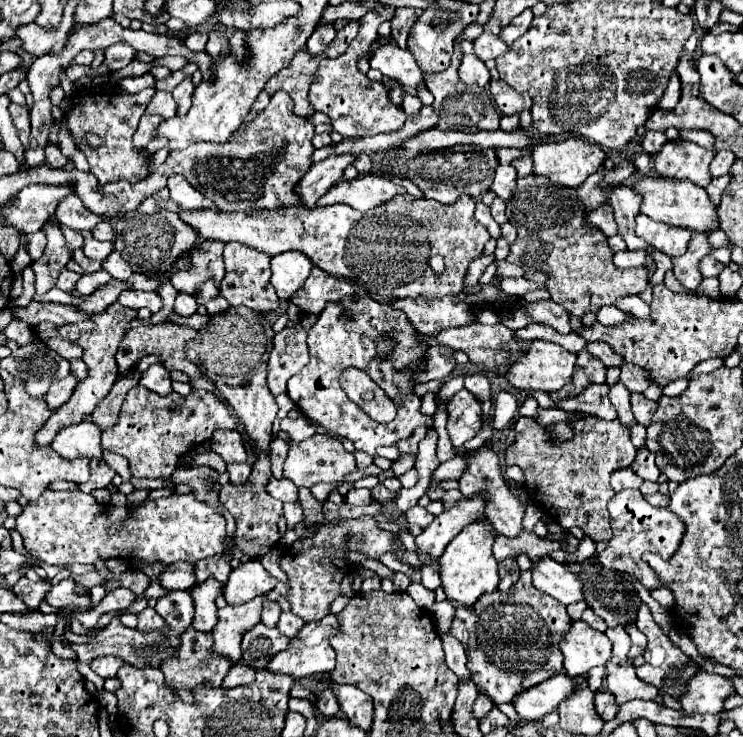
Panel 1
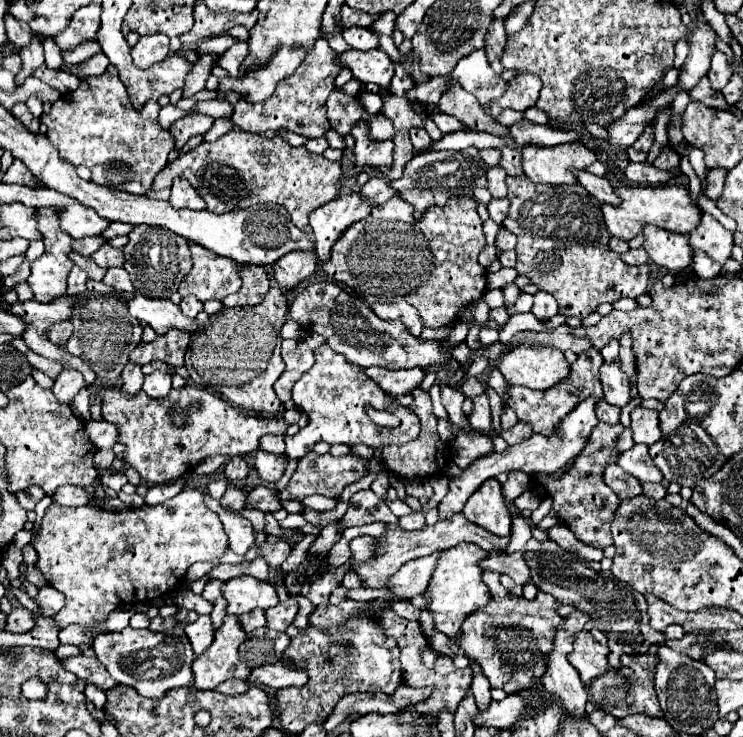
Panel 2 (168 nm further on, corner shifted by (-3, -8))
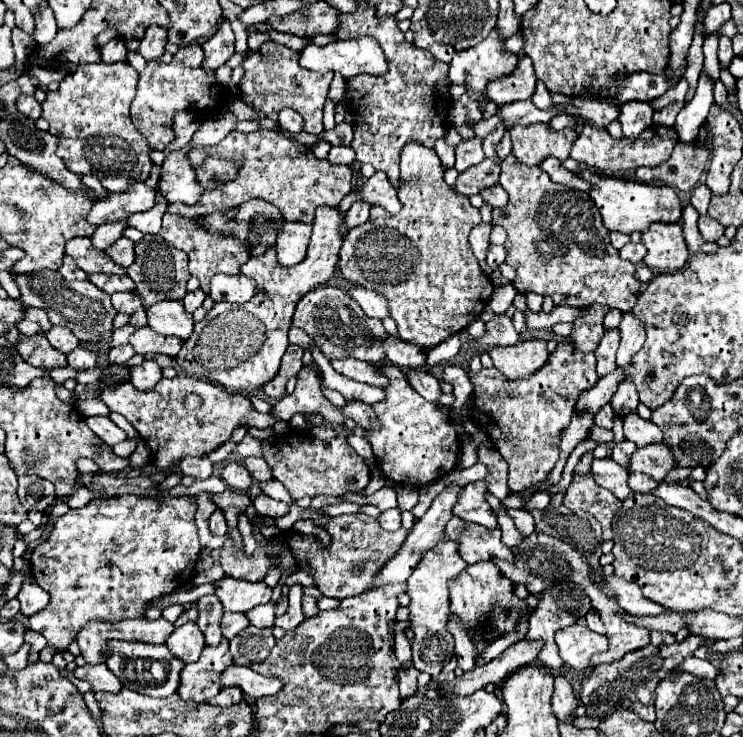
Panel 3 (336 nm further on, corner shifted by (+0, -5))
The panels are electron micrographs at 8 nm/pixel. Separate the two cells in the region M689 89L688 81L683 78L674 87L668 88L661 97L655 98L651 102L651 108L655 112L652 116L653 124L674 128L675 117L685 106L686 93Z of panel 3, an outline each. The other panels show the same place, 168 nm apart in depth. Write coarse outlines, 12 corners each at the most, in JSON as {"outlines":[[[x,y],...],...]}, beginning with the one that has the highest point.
{"outlines":[[[681,79],[651,102],[654,112],[670,103],[685,102],[690,85]],[[685,102],[670,103],[653,113],[652,122],[674,128]]]}

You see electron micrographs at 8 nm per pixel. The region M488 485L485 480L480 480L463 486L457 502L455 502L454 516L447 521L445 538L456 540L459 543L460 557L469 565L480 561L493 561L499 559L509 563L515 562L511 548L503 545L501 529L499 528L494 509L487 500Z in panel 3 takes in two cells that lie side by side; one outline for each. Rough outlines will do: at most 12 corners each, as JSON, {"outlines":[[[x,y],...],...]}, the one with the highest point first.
{"outlines":[[[485,480],[463,486],[454,516],[499,528]],[[453,516],[445,538],[459,543],[469,565],[499,559],[515,562],[501,529]]]}

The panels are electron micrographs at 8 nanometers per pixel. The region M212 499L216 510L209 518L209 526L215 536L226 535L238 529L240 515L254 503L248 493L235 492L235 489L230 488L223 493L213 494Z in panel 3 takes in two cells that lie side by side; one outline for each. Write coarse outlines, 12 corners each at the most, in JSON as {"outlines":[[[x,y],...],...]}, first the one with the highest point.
{"outlines":[[[226,489],[213,494],[222,509],[227,533],[238,529],[238,519],[254,501],[246,492]],[[216,508],[209,518],[211,533],[227,534],[226,519],[222,509]]]}

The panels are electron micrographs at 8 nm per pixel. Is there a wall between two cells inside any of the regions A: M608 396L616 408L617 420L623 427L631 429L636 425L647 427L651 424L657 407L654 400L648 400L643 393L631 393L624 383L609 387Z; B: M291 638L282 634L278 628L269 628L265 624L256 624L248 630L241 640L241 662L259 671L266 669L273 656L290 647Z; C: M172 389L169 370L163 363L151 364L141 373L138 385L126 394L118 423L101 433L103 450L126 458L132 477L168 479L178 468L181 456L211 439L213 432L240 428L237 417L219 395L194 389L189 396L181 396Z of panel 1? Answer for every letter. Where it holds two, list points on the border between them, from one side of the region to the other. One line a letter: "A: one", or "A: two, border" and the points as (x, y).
A: two, border (631, 393), (629, 402), (631, 412), (637, 424)
B: one
C: two, border (138, 383), (160, 395), (168, 395), (173, 391)

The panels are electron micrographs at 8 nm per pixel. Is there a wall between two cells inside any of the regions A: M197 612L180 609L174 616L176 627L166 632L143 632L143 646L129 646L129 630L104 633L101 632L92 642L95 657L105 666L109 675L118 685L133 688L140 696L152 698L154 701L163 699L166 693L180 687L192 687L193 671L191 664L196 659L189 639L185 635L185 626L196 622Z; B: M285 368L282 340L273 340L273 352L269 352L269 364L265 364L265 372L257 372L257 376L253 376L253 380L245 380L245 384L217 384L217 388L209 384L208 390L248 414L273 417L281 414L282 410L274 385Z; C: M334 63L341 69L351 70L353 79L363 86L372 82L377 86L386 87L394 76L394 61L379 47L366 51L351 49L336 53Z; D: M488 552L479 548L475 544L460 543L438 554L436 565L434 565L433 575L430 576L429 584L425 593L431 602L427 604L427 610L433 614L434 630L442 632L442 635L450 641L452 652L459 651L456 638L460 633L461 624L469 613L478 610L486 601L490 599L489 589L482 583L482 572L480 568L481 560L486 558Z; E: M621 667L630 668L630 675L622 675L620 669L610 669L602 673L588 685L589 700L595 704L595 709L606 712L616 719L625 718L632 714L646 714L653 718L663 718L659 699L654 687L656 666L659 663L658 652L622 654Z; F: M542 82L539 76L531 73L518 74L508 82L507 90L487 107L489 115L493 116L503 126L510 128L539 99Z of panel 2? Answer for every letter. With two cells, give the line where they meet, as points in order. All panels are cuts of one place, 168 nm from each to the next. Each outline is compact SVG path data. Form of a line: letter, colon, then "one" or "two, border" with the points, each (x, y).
A: one
B: one
C: one
D: one
E: one
F: two, border (523, 113), (511, 107), (506, 108), (495, 118)

